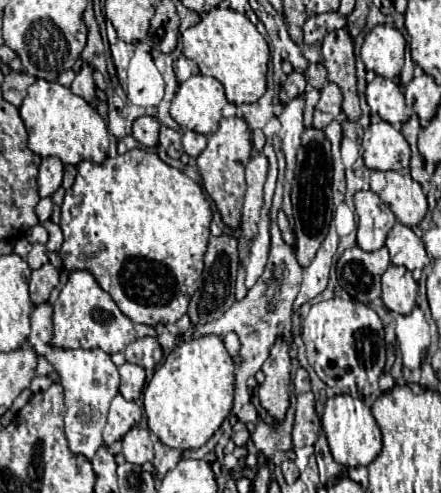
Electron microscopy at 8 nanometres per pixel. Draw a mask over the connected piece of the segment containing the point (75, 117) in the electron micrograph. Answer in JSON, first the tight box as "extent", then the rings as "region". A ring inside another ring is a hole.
{"extent":[21,79,109,165],"region":[[[37,79],[21,105],[21,119],[29,133],[29,149],[41,159],[59,157],[65,165],[79,165],[81,161],[103,163],[109,155],[109,131],[101,115],[71,89],[59,83]]]}

